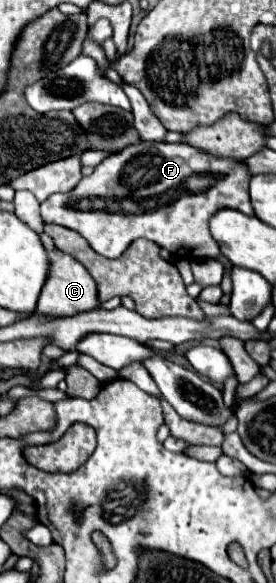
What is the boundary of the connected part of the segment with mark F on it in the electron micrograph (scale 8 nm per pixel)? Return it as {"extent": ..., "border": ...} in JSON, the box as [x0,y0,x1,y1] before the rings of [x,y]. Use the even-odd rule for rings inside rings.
{"extent":[41,142,253,294],"border":[[[139,142],[127,146],[123,152],[105,158],[91,176],[85,176],[71,192],[53,194],[41,204],[41,216],[45,222],[59,224],[79,232],[95,252],[107,258],[119,258],[127,246],[137,238],[147,238],[171,254],[183,258],[215,258],[225,264],[225,278],[221,282],[223,294],[231,294],[229,260],[221,254],[219,244],[209,234],[209,218],[221,208],[235,208],[243,214],[253,214],[249,200],[249,170],[235,158],[217,158],[189,144],[163,144],[163,142]]]}

